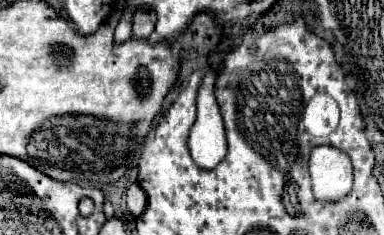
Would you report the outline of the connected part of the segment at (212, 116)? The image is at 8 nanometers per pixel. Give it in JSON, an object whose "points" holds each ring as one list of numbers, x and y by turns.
{"points":[[210,72,204,76,196,100,196,122,188,134,188,150,192,160,202,168,214,168,226,156,226,136,222,126,222,114,214,98,214,78]]}

